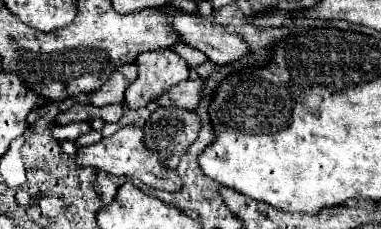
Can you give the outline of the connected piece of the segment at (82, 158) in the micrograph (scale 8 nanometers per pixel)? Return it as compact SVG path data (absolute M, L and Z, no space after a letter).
M126 126L126 128L118 130L114 136L104 138L104 140L98 142L98 144L80 148L78 154L76 154L76 162L78 162L78 166L92 166L92 168L104 170L104 172L114 174L114 176L138 178L138 180L142 180L144 184L148 184L148 186L152 186L152 188L158 188L158 190L176 192L176 190L182 188L182 180L178 178L176 170L162 166L162 162L160 162L160 158L158 158L158 152L146 148L146 144L144 144L144 134L142 134L142 130L136 128L136 126Z

